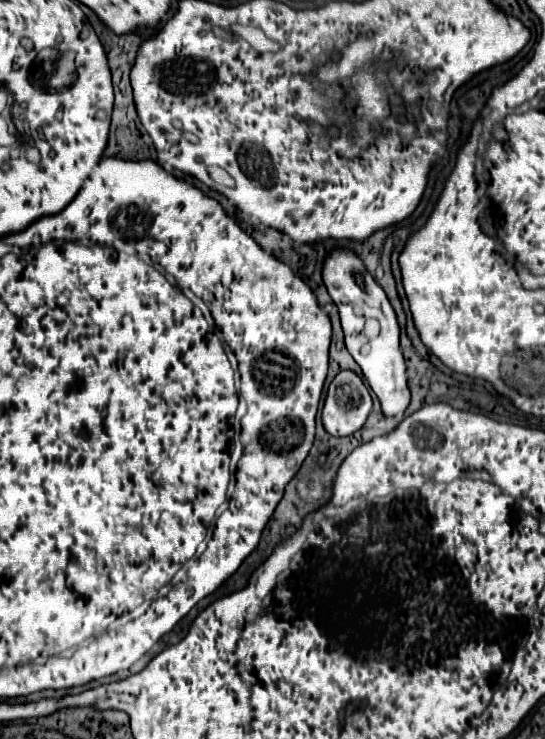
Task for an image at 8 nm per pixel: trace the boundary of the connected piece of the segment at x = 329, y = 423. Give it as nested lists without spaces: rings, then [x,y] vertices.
[[[352,370],[336,374],[322,408],[322,424],[332,436],[350,436],[362,428],[372,410],[372,398],[362,378]]]

